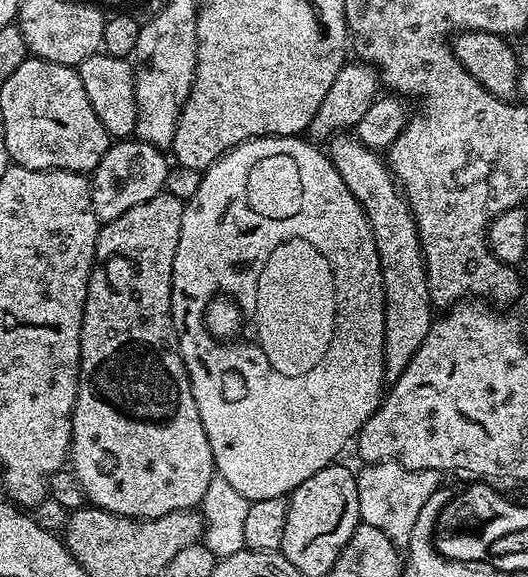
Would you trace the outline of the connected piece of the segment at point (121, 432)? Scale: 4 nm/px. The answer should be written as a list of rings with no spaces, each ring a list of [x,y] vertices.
[[[163,192],[152,196],[152,200],[144,200],[144,204],[136,204],[136,208],[128,208],[124,216],[116,216],[116,220],[105,223],[98,231],[94,267],[88,280],[88,296],[84,304],[80,328],[80,376],[76,404],[72,412],[72,440],[68,466],[81,484],[82,491],[86,493],[86,501],[89,505],[99,506],[101,510],[107,510],[125,518],[159,518],[168,516],[168,512],[201,507],[204,492],[208,492],[208,484],[212,484],[212,480],[216,477],[212,448],[208,445],[208,436],[204,432],[204,424],[200,420],[196,400],[192,396],[188,372],[184,368],[184,360],[178,351],[178,337],[172,316],[172,260],[176,260],[176,244],[180,244],[183,205],[183,199]]]

